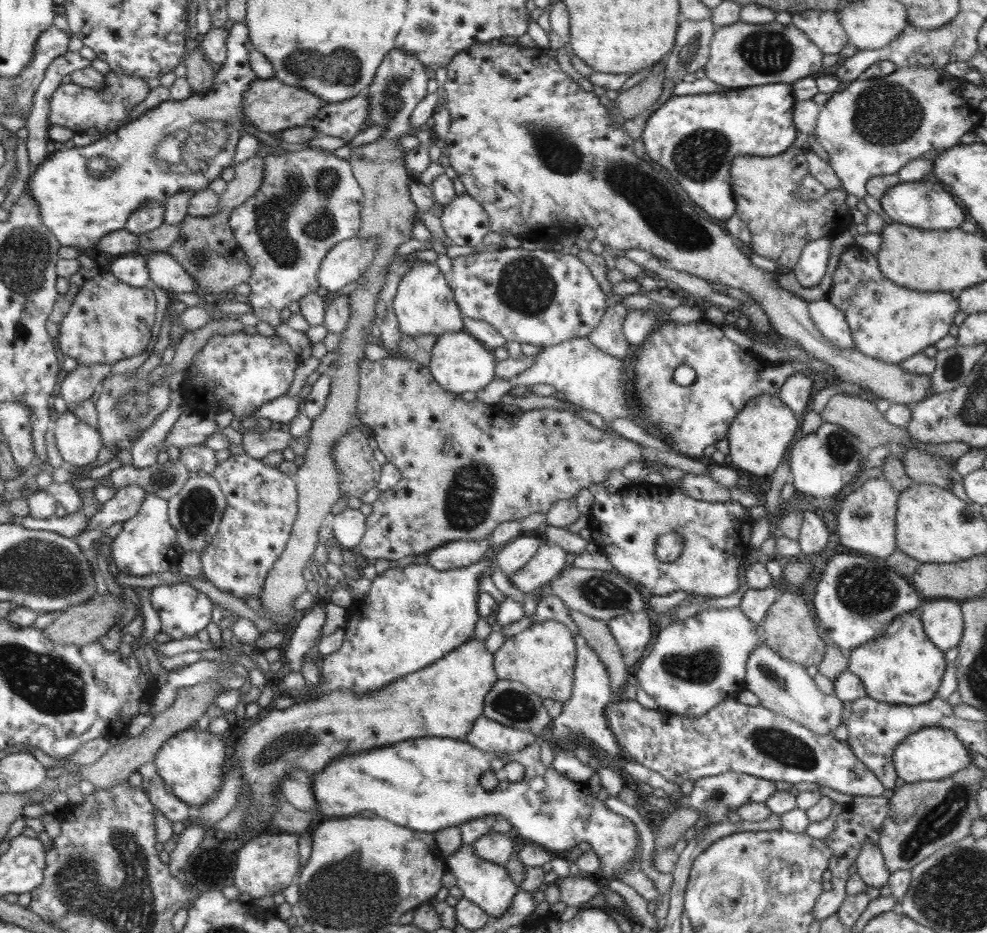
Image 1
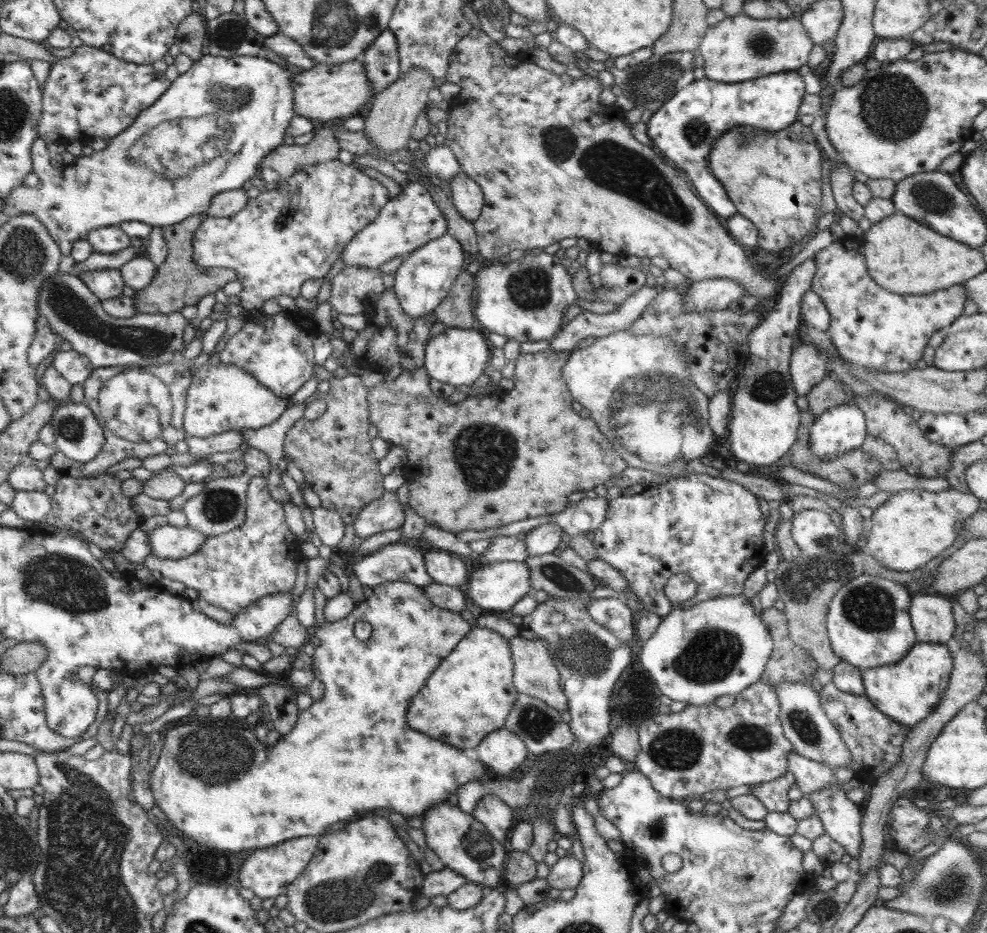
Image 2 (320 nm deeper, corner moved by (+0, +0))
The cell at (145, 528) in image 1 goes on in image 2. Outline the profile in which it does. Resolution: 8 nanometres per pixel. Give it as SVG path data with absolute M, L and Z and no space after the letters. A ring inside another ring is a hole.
M172 525L160 526L147 534L151 555L158 558L178 560L199 551L206 542L205 534L192 527L178 528Z

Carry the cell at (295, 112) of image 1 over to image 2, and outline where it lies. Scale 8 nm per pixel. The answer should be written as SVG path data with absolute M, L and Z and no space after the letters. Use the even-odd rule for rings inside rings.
M356 59L342 64L314 65L310 70L291 75L296 115L304 115L318 125L346 120L372 100L375 92L363 64Z

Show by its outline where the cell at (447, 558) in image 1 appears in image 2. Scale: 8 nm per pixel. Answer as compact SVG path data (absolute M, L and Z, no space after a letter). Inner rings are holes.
M431 549L423 552L426 572L436 584L463 588L468 580L468 568L456 554Z

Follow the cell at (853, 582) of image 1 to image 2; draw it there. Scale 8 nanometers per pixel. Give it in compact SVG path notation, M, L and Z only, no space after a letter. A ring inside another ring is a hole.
M864 574L845 584L830 601L826 615L826 629L836 656L862 672L902 660L918 641L909 613L912 597L903 583L878 576Z

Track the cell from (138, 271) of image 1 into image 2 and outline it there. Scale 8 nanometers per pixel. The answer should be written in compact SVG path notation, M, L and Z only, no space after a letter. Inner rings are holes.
M119 268L86 271L80 273L79 277L100 300L108 300L122 294L125 286Z

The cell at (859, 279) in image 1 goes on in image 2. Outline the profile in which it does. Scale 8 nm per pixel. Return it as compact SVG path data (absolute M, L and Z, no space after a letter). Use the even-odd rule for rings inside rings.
M840 237L832 242L828 247L818 251L814 254L814 262L816 263L816 272L814 273L814 280L812 280L811 291L815 292L820 296L824 306L828 309L830 313L830 324L829 329L827 330L827 334L830 337L830 340L836 347L836 351L840 353L840 357L844 360L848 360L848 363L852 363L852 365L858 365L860 367L864 367L864 369L868 369L868 371L878 371L878 372L888 372L888 373L900 373L907 372L914 368L916 368L917 363L920 359L923 358L922 353L924 349L929 343L930 338L933 333L937 330L942 330L942 328L946 329L949 327L960 315L963 314L964 303L968 300L966 296L965 286L963 283L949 286L945 289L940 289L934 292L930 292L928 294L919 295L918 293L910 293L909 295L899 295L898 293L890 292L881 286L878 286L872 280L872 277L869 275L866 261L863 255L863 243L861 239L856 237Z

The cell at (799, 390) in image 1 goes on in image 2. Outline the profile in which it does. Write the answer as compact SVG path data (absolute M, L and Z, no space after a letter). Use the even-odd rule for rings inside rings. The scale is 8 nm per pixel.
M798 339L790 356L790 376L794 391L806 396L826 374L826 360L806 339Z

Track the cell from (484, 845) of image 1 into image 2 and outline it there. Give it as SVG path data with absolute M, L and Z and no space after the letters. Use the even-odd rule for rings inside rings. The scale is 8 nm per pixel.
M488 793L476 802L471 816L490 832L498 844L507 847L508 830L512 828L512 811L498 795Z

